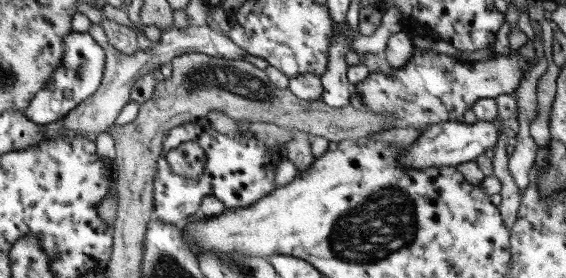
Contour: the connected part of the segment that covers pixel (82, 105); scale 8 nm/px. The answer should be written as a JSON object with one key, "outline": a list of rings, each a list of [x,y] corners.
{"outline":[[[90,23],[87,29],[88,35],[105,52],[105,68],[102,74],[100,85],[93,95],[90,95],[84,101],[78,103],[78,106],[72,110],[64,119],[54,123],[43,125],[42,130],[48,134],[56,134],[56,132],[78,132],[88,136],[95,136],[106,132],[112,127],[114,120],[119,115],[121,109],[129,101],[129,93],[132,84],[145,73],[149,73],[152,69],[164,64],[170,63],[173,57],[184,53],[203,53],[210,57],[218,57],[229,60],[240,60],[245,53],[237,45],[234,45],[226,34],[216,32],[215,29],[209,28],[207,25],[202,26],[186,26],[185,28],[175,28],[173,25],[162,31],[158,42],[152,42],[151,47],[146,50],[136,50],[132,55],[124,55],[114,49],[106,39],[103,29],[98,24]]]}

